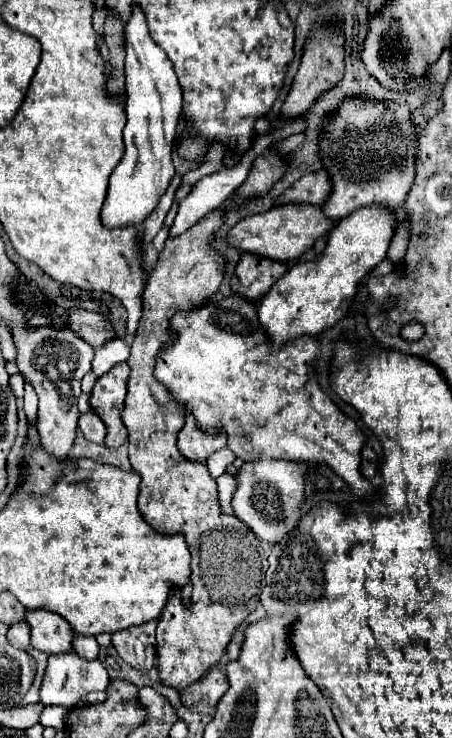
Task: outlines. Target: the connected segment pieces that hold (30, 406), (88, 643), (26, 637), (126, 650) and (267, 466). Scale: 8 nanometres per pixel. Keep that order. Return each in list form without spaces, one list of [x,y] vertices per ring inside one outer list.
[[[24,381],[24,387],[26,387],[26,393],[24,393],[24,411],[28,415],[28,421],[34,417],[34,411],[38,407],[38,395],[34,393],[34,387],[30,385],[30,381]]]
[[[76,635],[74,641],[72,641],[72,649],[74,649],[82,659],[98,659],[98,649],[100,649],[100,645],[96,643],[94,637]]]
[[[18,621],[18,625],[10,625],[6,637],[8,637],[12,647],[26,651],[30,647],[30,629],[28,629],[28,623],[26,621]]]
[[[150,621],[140,627],[130,627],[112,635],[112,645],[116,653],[134,669],[146,673],[154,667],[156,655],[156,621]]]
[[[258,459],[248,461],[238,469],[236,491],[232,495],[234,515],[244,521],[258,539],[268,543],[280,543],[302,519],[302,505],[310,493],[306,485],[306,463],[294,463],[284,459]]]

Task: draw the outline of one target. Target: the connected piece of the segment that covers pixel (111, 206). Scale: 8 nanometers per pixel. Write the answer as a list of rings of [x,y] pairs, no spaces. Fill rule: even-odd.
[[[134,5],[128,23],[124,25],[124,37],[126,37],[126,115],[128,123],[124,127],[124,157],[114,169],[110,177],[108,195],[102,207],[102,223],[110,229],[120,225],[142,225],[144,219],[152,213],[152,209],[158,205],[160,197],[164,195],[170,179],[176,175],[174,163],[172,163],[172,141],[178,125],[178,115],[182,111],[182,89],[178,85],[176,73],[172,69],[170,59],[162,49],[154,43],[154,39],[148,33],[146,17],[138,5]]]

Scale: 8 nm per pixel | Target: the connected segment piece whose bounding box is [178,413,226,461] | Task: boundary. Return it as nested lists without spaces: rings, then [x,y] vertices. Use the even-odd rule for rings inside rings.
[[[186,413],[186,425],[178,433],[178,449],[190,461],[206,461],[214,451],[226,447],[226,433],[206,433],[198,427],[192,413]]]

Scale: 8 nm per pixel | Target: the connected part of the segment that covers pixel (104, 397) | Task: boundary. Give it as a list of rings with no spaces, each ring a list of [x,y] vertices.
[[[126,363],[113,367],[112,371],[96,379],[96,387],[90,393],[90,405],[100,415],[108,431],[104,439],[104,445],[108,449],[116,449],[128,439],[128,429],[124,427],[121,419],[128,375],[130,367]]]

